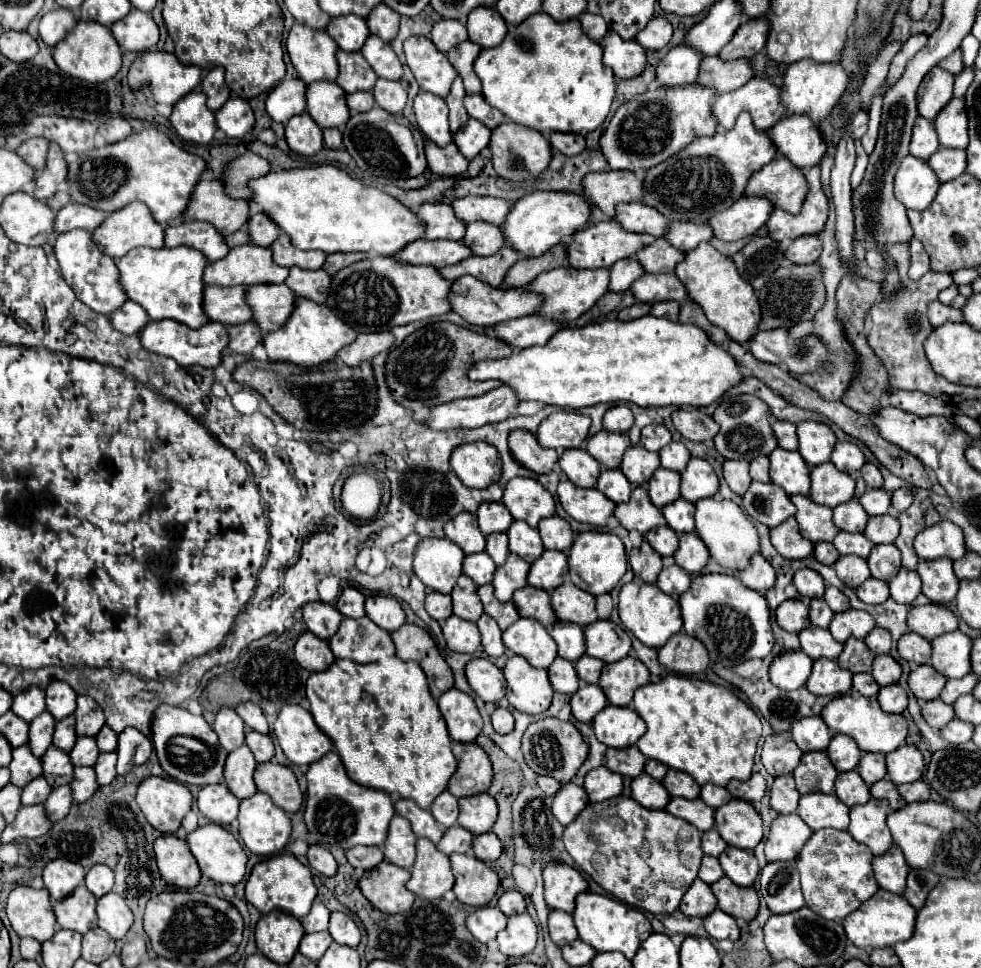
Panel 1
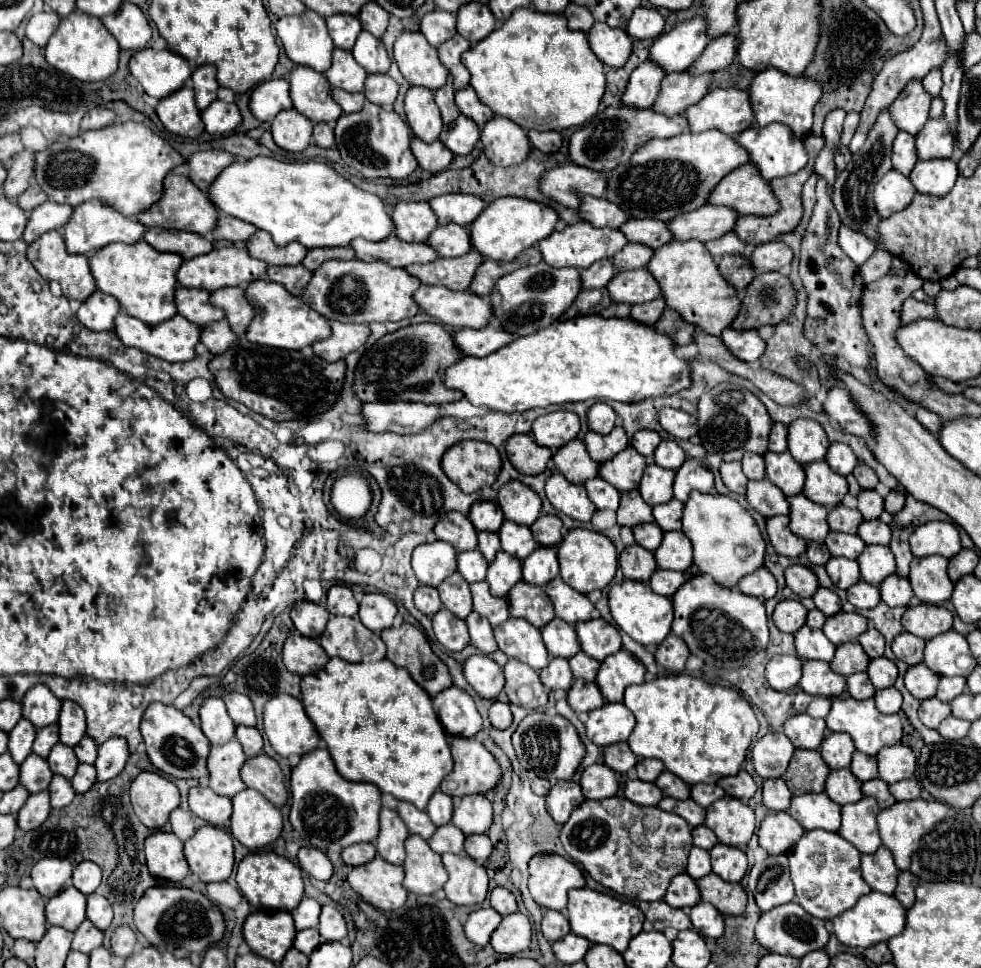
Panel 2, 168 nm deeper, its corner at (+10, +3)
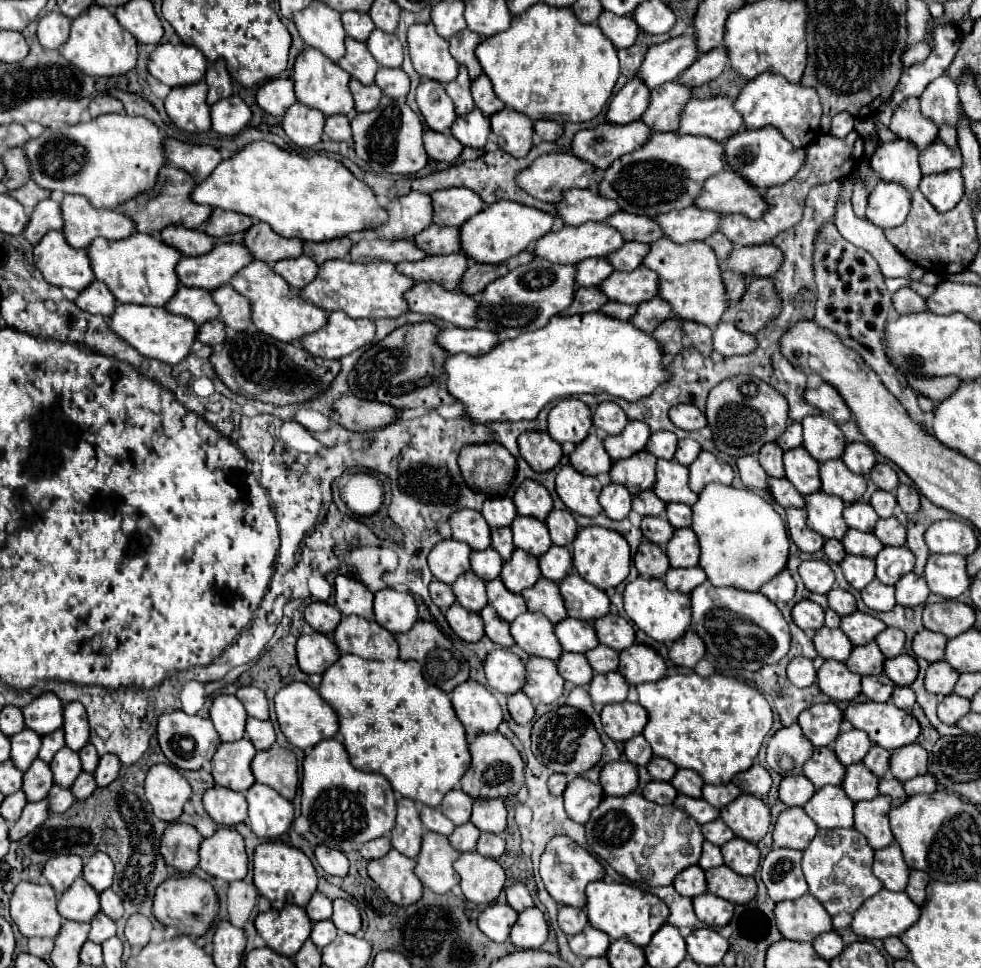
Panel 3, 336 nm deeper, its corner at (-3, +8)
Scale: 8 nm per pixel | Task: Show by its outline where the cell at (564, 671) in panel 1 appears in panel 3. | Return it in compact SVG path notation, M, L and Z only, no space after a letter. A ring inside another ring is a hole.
M563 652L557 660L557 670L563 680L575 684L575 686L587 686L593 678L593 670L583 654L571 654Z

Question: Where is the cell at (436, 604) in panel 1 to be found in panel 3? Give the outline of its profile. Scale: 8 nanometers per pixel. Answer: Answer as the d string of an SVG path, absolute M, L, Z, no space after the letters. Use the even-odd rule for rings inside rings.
M433 580L429 584L429 594L431 594L431 600L441 608L441 610L447 610L453 602L455 602L455 594L451 590L449 584L445 582L439 582L439 580Z

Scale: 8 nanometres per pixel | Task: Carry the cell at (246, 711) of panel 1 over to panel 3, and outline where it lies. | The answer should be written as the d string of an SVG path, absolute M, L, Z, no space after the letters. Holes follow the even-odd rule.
M243 686L237 690L237 698L241 700L249 716L257 720L269 720L269 706L267 706L267 698L263 690L255 686Z

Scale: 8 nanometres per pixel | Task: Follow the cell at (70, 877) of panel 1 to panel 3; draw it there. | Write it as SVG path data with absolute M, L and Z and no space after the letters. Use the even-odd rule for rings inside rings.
M75 854L55 856L55 858L47 860L47 864L43 868L43 876L53 886L53 890L57 894L61 894L81 876L81 868L83 868L81 856L75 856Z

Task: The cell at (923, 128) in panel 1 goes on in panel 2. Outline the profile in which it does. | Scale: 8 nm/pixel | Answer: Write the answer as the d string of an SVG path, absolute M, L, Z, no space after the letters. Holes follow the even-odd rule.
M900 131L894 139L892 145L892 169L896 169L902 175L910 175L912 167L916 163L916 155L914 155L914 137L906 135L904 131Z

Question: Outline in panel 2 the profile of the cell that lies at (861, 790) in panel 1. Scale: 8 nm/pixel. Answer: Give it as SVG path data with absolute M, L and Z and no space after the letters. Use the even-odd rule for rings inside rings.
M850 769L830 771L830 775L826 777L826 793L838 805L856 803L862 799L860 783L854 779Z

